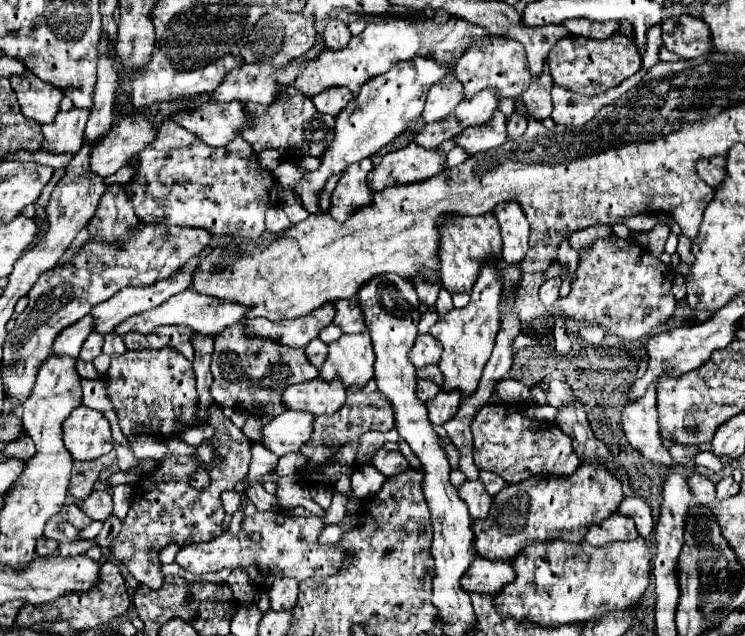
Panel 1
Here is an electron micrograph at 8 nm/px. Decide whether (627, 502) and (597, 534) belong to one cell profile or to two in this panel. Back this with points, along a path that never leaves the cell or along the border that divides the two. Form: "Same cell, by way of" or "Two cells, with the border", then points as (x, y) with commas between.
Two cells, with the border (617, 512), (619, 514), (622, 514), (623, 516), (631, 517), (634, 520), (639, 536)

